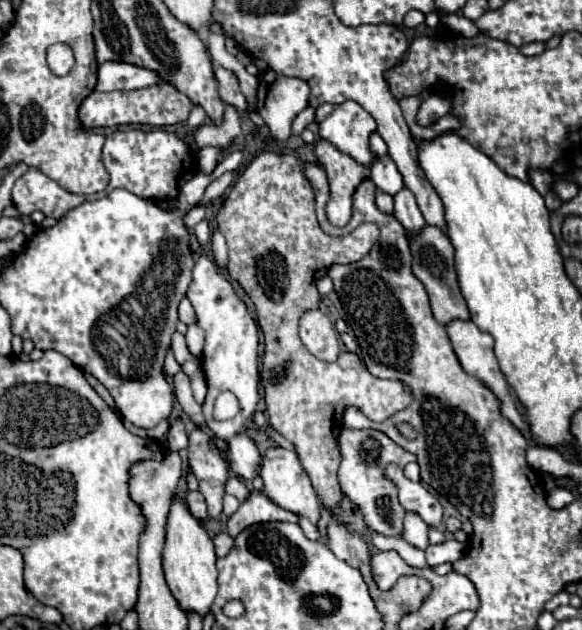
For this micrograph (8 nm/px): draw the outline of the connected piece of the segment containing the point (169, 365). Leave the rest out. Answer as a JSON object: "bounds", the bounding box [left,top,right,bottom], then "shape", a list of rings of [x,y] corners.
{"bounds":[164,349,181,378],"shape":[[[169,349],[164,362],[164,372],[169,378],[175,378],[175,374],[181,370],[181,365],[176,361],[172,349]]]}

